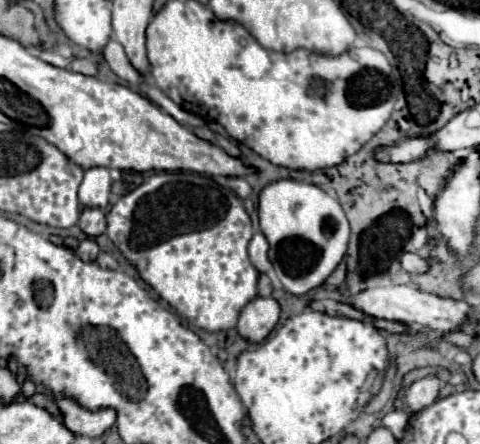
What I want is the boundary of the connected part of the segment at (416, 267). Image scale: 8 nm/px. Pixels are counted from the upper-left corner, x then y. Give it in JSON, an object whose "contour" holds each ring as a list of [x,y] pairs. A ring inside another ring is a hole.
{"contour":[[[405,253],[401,257],[401,265],[409,273],[425,273],[429,269],[429,263],[421,255],[417,255],[417,253]]]}

